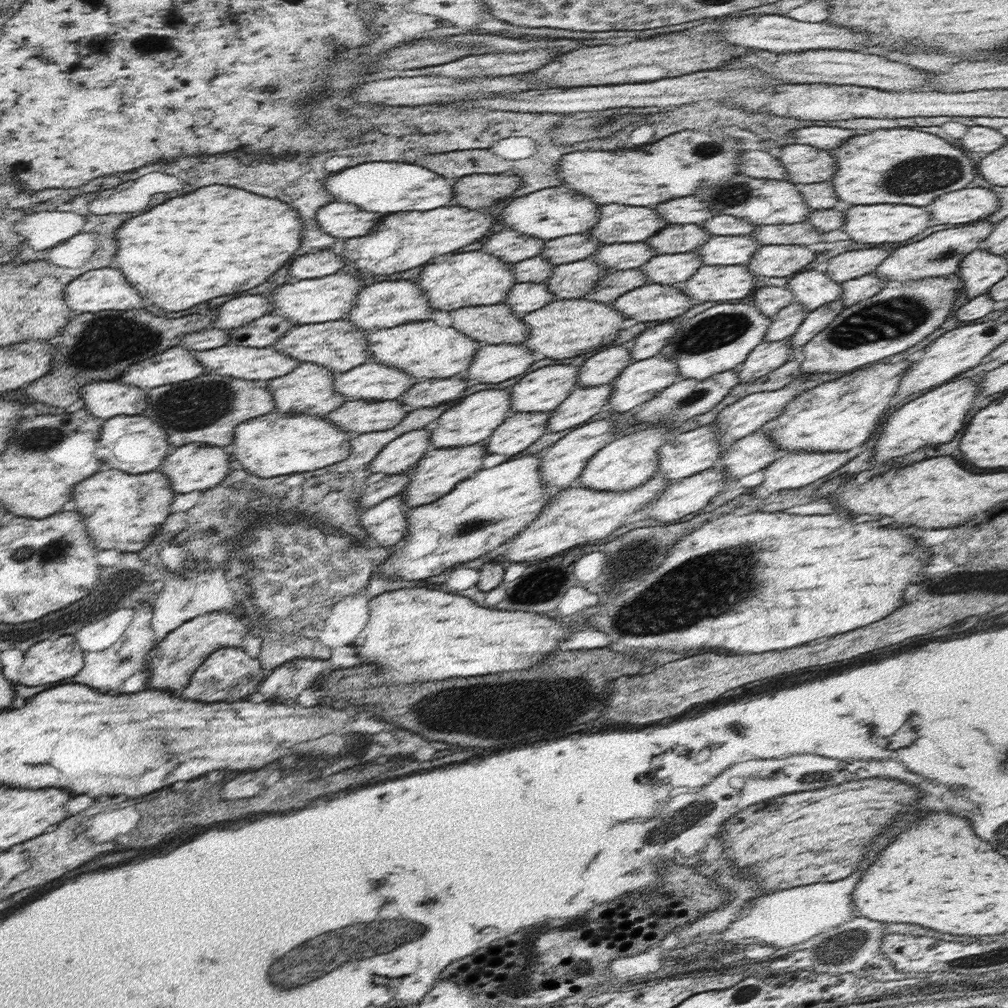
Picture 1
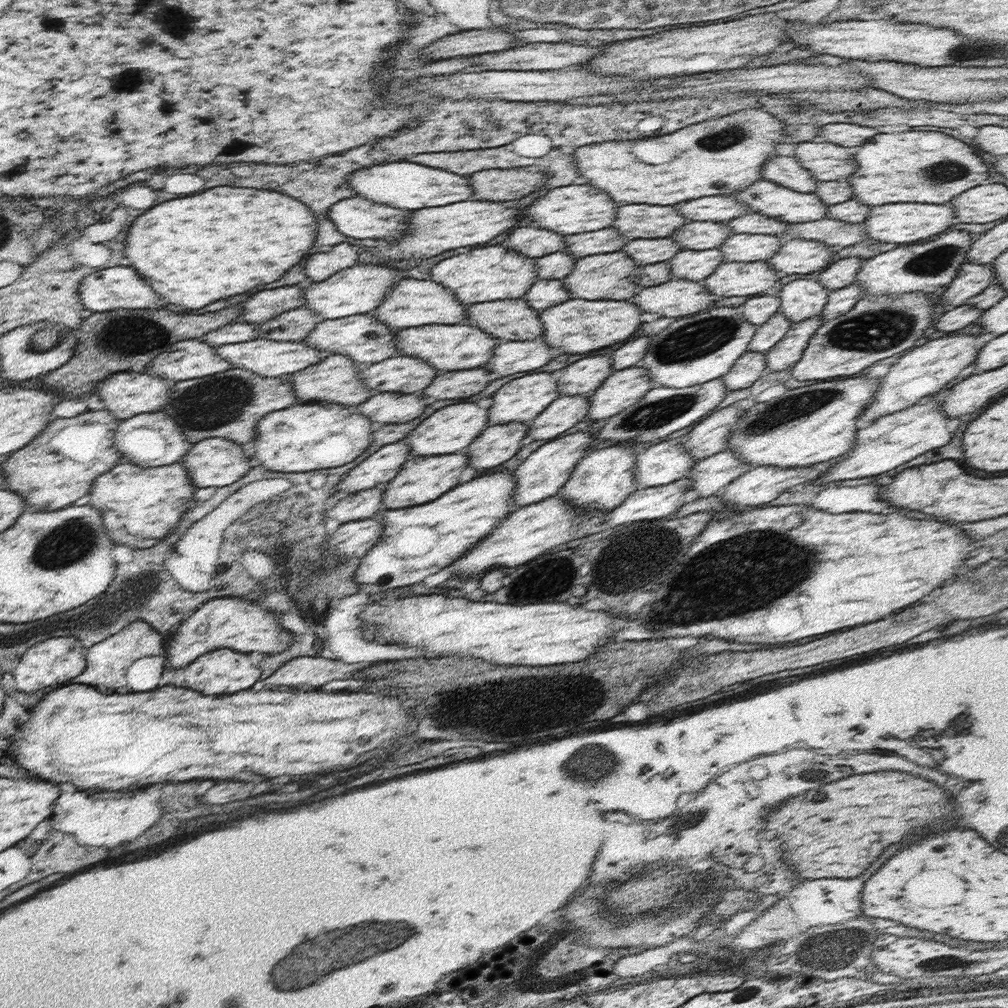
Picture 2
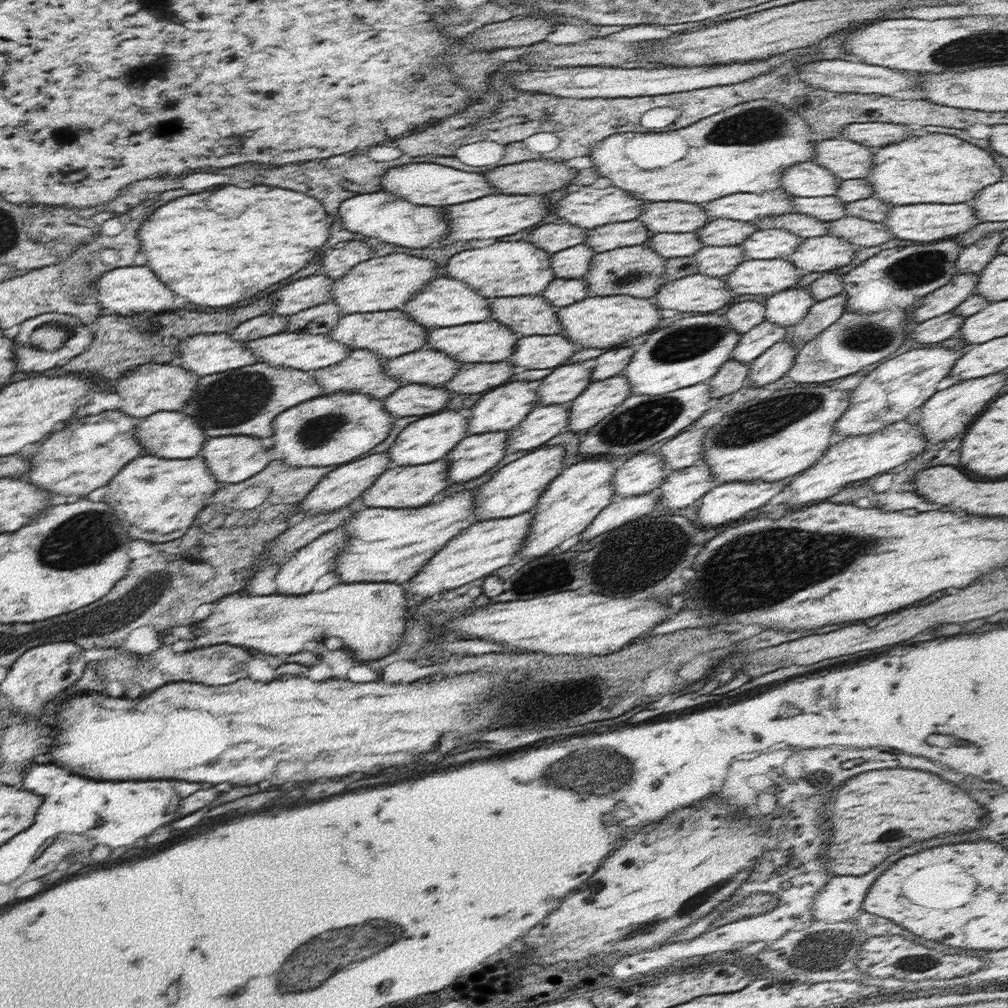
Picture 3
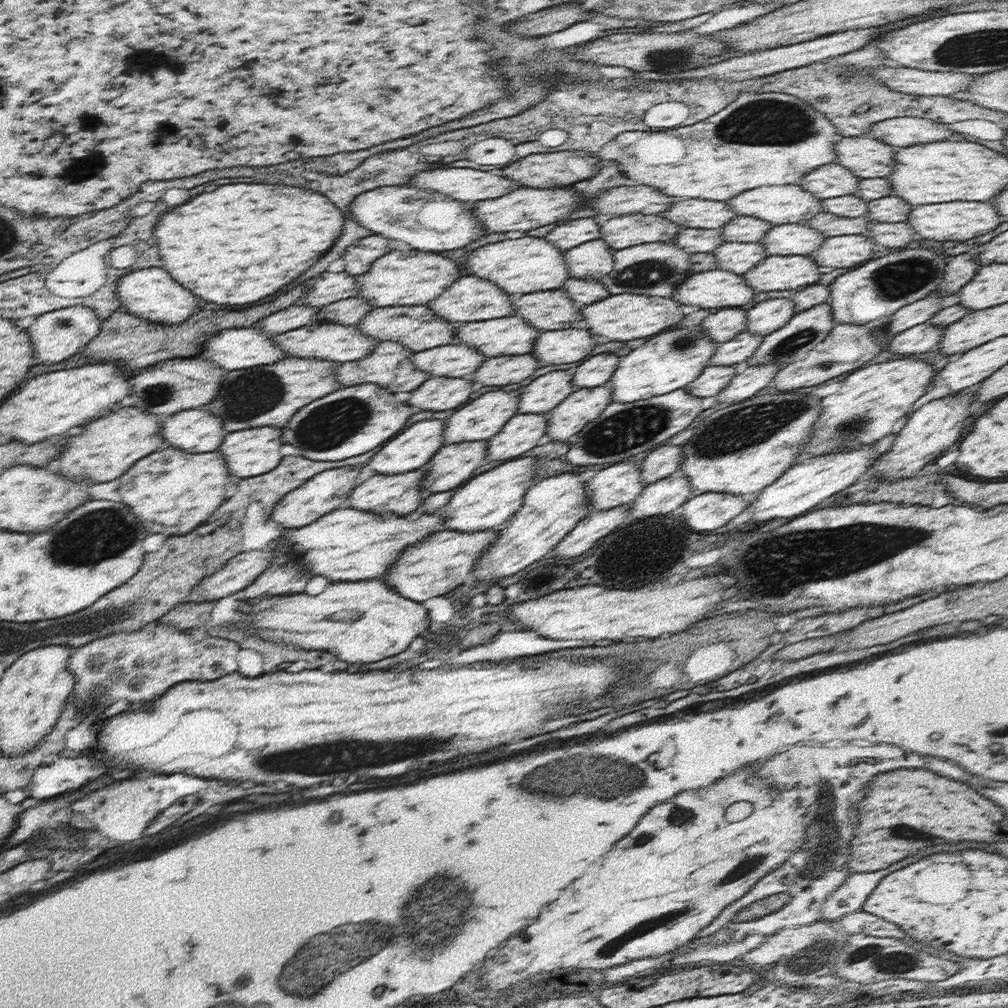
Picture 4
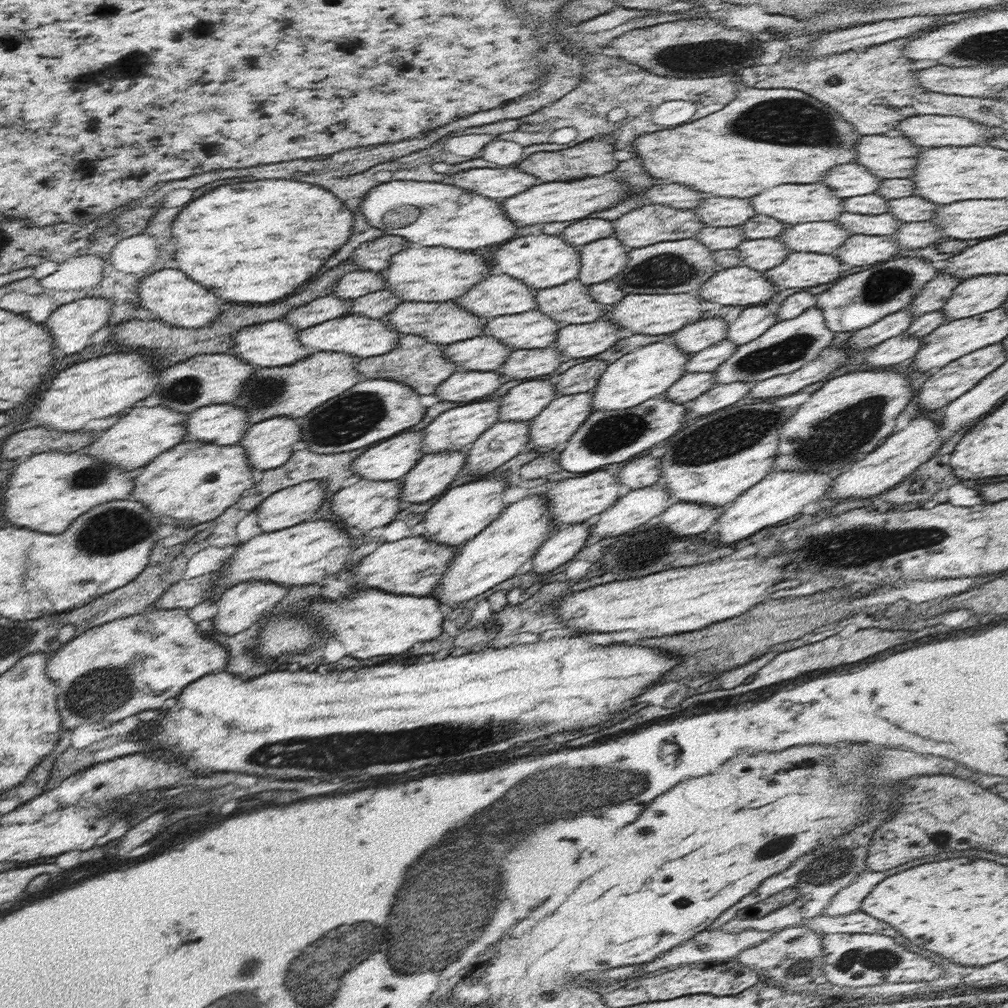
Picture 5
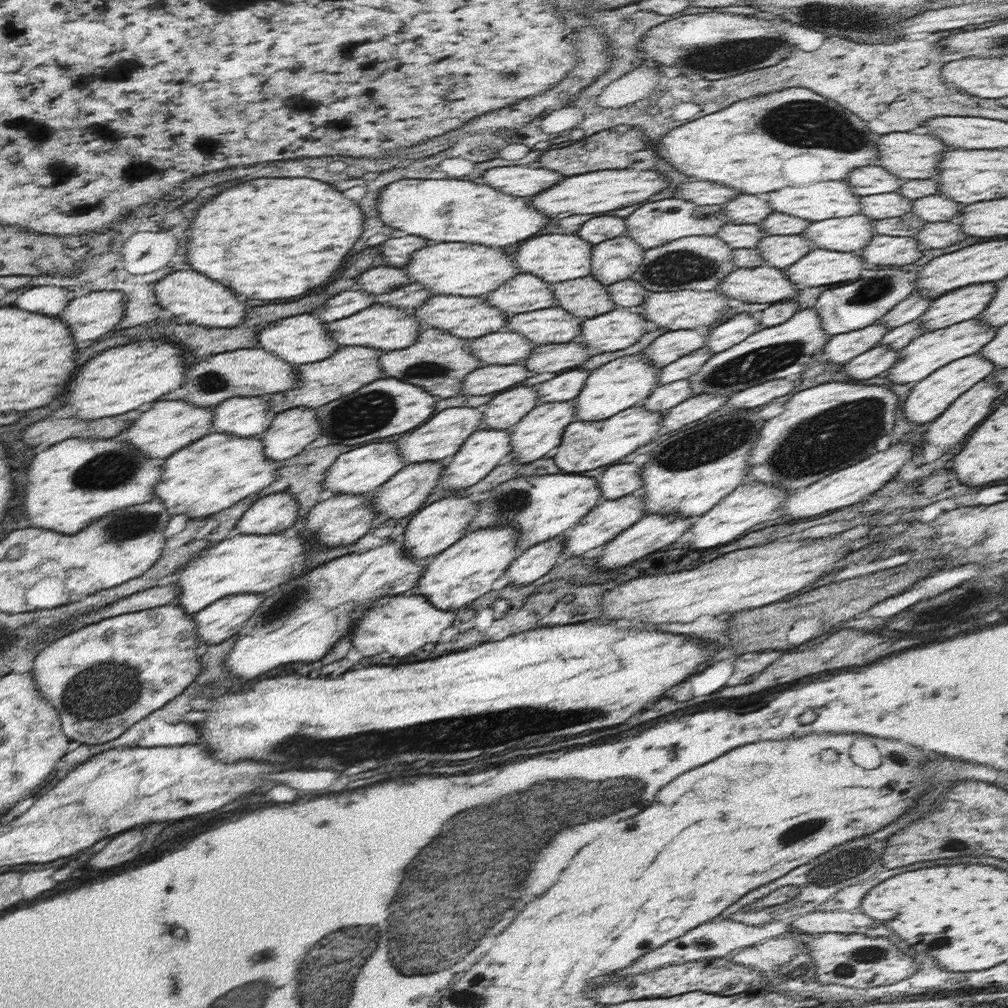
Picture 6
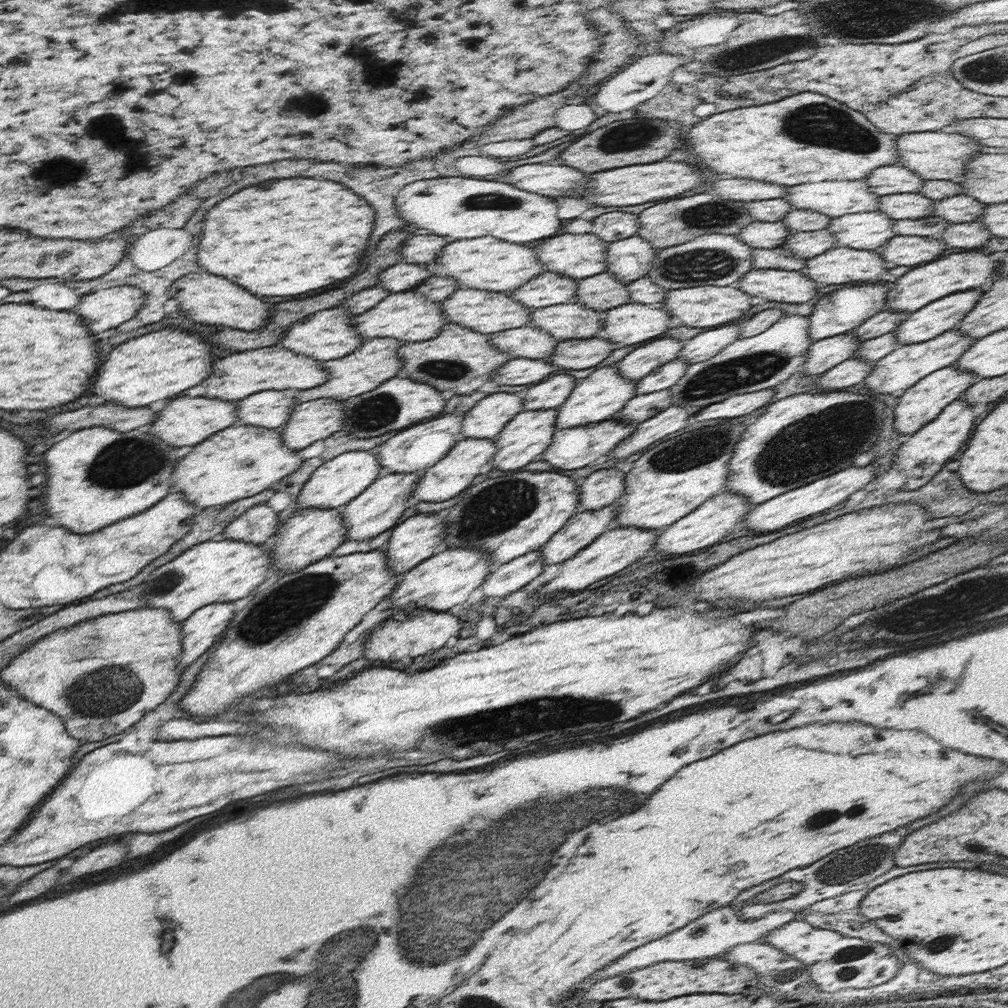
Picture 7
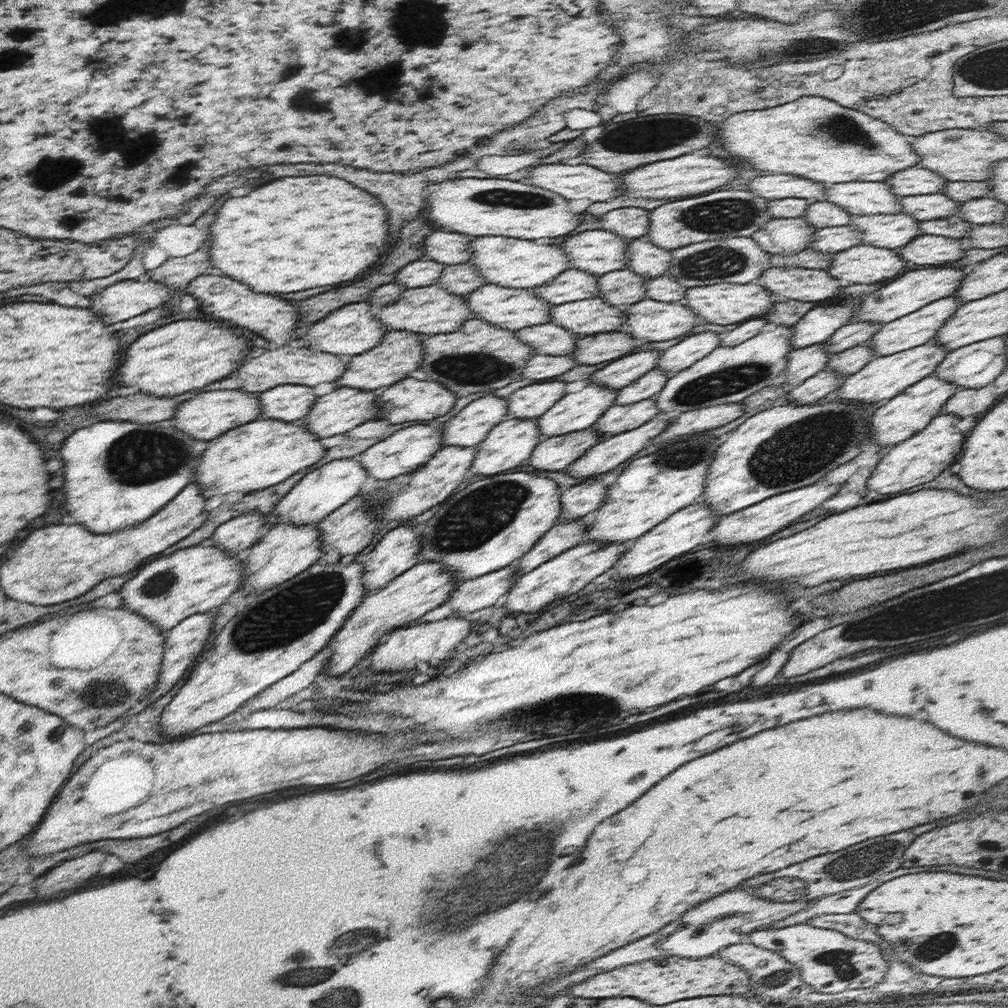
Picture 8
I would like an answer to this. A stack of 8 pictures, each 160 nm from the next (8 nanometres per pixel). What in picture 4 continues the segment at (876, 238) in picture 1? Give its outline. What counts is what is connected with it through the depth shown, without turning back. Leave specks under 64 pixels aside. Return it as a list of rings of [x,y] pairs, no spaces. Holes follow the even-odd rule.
[[[946,202],[946,204],[924,204],[911,210],[906,220],[920,239],[963,241],[994,230],[1001,222],[1001,216],[992,202]]]

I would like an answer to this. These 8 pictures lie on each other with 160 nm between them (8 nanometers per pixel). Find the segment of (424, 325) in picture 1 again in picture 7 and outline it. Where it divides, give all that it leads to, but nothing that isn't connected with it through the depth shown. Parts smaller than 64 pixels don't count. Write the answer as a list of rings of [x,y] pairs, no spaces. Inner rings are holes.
[[[577,301],[531,310],[530,324],[547,330],[558,341],[601,335],[604,313],[590,310]]]

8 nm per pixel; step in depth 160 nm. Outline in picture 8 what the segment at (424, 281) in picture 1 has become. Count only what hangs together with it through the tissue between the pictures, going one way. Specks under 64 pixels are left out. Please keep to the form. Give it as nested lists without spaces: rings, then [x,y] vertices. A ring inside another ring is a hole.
[[[598,229],[570,236],[560,245],[572,267],[600,276],[627,267],[630,241],[614,231]]]

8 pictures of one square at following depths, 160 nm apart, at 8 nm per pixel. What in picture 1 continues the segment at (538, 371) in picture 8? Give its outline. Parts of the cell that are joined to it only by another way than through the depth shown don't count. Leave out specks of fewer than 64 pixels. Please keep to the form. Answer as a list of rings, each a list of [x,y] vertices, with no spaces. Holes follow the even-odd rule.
[[[345,400],[340,408],[325,417],[346,432],[364,434],[385,431],[406,416],[402,400]]]

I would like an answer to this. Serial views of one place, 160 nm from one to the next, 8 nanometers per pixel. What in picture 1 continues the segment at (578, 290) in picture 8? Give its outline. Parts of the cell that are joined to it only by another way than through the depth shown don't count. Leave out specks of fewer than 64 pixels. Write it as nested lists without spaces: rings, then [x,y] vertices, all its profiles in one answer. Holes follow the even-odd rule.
[[[410,280],[380,281],[359,290],[354,306],[348,311],[346,317],[356,328],[369,332],[374,329],[392,328],[399,324],[425,321],[433,311],[436,311],[435,308],[432,308],[425,292],[422,292],[418,284]]]

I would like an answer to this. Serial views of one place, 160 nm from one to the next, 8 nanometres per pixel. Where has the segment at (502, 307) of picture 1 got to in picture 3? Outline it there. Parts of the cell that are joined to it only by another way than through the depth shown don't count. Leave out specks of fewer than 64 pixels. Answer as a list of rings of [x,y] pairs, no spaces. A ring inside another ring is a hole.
[[[542,294],[498,297],[491,299],[491,318],[511,328],[518,336],[554,335],[562,332],[555,308]]]

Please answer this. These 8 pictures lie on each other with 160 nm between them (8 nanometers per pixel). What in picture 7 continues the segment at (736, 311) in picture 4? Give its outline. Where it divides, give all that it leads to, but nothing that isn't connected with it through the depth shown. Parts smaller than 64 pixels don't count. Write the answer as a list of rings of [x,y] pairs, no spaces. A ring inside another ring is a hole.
[[[662,336],[644,343],[615,364],[628,380],[638,382],[655,368],[678,357],[684,345],[684,341]]]

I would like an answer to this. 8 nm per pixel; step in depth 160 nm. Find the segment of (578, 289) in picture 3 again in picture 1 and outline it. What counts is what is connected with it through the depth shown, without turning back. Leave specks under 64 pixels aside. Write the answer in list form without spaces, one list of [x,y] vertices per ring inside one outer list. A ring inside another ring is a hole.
[[[528,281],[514,284],[503,303],[507,304],[516,316],[522,318],[546,306],[551,301],[551,296],[552,292],[547,281],[539,283]]]

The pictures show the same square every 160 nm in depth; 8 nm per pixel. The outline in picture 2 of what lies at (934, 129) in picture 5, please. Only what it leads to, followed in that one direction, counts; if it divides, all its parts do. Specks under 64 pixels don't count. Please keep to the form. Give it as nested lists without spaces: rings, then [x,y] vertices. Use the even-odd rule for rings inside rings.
[[[832,123],[819,128],[817,139],[833,142],[851,150],[868,142],[878,131],[875,127],[858,124]]]

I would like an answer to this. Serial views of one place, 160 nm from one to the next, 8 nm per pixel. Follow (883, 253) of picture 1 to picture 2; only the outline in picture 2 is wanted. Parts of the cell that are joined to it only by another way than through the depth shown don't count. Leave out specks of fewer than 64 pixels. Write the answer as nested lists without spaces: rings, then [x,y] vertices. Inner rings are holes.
[[[849,256],[843,259],[837,257],[820,273],[817,280],[830,292],[844,288],[856,282],[862,261],[860,257]]]

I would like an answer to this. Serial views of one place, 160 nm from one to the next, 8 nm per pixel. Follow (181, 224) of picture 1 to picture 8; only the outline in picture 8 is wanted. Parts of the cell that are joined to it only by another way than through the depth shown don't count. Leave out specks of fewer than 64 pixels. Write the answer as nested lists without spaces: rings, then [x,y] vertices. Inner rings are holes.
[[[284,176],[280,180],[274,180],[266,186],[260,186],[256,190],[252,190],[248,196],[238,196],[238,198],[230,198],[222,204],[222,208],[218,210],[216,222],[210,228],[212,234],[212,248],[210,248],[210,262],[212,266],[220,268],[224,274],[232,276],[234,280],[240,280],[242,284],[248,284],[254,292],[300,292],[300,290],[308,290],[308,288],[316,288],[316,286],[330,286],[330,284],[340,284],[340,282],[348,282],[358,278],[360,274],[368,272],[368,268],[378,262],[380,254],[384,254],[386,244],[388,244],[388,218],[384,212],[382,202],[372,196],[370,192],[364,192],[360,188],[356,188],[354,184],[334,178],[334,176]]]

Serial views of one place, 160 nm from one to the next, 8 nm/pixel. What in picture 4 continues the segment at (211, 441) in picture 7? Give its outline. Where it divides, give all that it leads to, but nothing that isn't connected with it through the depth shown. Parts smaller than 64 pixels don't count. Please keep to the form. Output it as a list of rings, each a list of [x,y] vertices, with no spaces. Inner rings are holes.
[[[170,447],[137,460],[118,478],[118,492],[148,534],[184,536],[200,527],[225,501],[229,476],[226,461],[218,450],[192,454]]]

